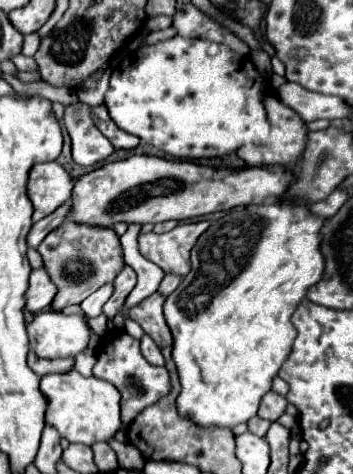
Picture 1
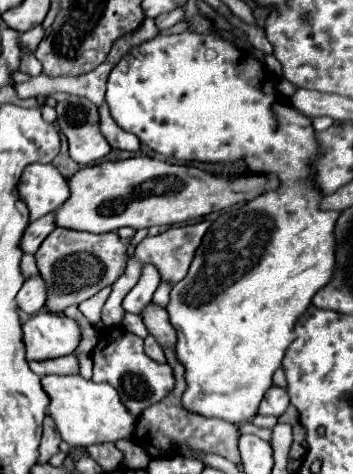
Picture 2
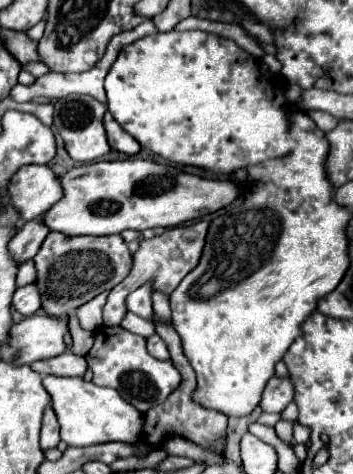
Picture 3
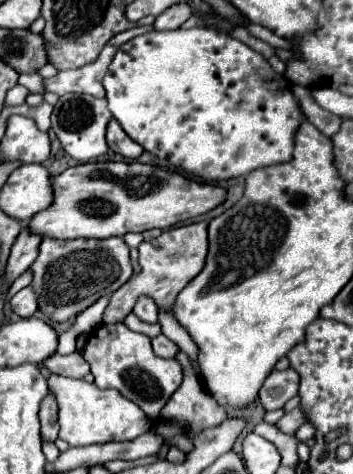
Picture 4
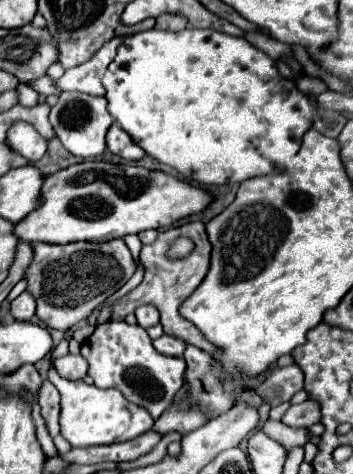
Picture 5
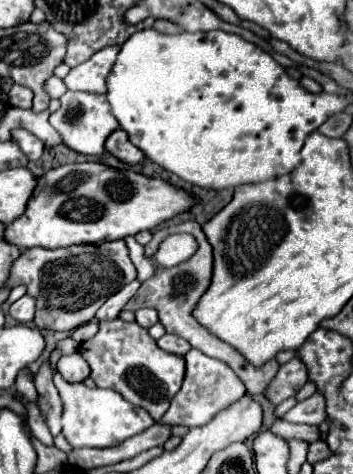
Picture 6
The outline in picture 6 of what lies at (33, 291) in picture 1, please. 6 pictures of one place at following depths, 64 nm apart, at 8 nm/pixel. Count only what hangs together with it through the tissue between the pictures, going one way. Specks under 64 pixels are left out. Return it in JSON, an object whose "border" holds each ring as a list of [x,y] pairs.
{"border":[[[28,294],[10,306],[10,316],[22,324],[30,324],[34,318],[34,312],[36,312],[36,300],[32,300],[32,296]]]}

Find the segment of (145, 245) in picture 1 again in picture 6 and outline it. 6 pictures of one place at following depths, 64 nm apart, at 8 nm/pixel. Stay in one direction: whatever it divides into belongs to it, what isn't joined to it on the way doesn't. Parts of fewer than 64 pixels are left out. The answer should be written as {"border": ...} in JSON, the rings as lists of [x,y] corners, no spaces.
{"border":[[[190,220],[190,222],[174,224],[172,228],[154,230],[154,232],[152,232],[152,240],[146,244],[146,256],[150,256],[150,254],[154,254],[154,252],[158,250],[158,244],[160,244],[160,240],[162,240],[162,232],[190,232],[190,234],[198,240],[198,252],[196,252],[188,262],[178,264],[178,266],[174,266],[174,268],[162,268],[162,270],[158,270],[150,280],[142,282],[140,290],[136,292],[136,296],[126,304],[126,310],[134,310],[134,312],[136,312],[136,310],[140,310],[140,308],[154,308],[154,310],[158,312],[158,318],[160,318],[160,322],[164,324],[164,328],[166,328],[168,334],[182,336],[182,338],[186,338],[186,340],[192,344],[192,348],[198,348],[200,352],[204,352],[204,354],[208,354],[208,356],[212,356],[212,358],[218,358],[218,360],[226,362],[226,364],[236,372],[236,376],[244,382],[244,386],[246,386],[246,390],[248,390],[250,394],[264,394],[266,388],[268,388],[268,384],[270,384],[272,378],[276,376],[280,364],[278,364],[274,358],[268,360],[264,366],[254,366],[254,364],[250,364],[236,348],[232,348],[232,346],[228,346],[226,342],[222,342],[220,338],[216,338],[208,328],[204,328],[204,326],[192,316],[194,308],[198,306],[200,298],[206,294],[206,290],[208,290],[208,286],[210,286],[210,282],[212,282],[212,246],[210,246],[210,242],[208,242],[206,236],[204,236],[202,226],[200,226],[198,222],[192,222],[192,220]]]}

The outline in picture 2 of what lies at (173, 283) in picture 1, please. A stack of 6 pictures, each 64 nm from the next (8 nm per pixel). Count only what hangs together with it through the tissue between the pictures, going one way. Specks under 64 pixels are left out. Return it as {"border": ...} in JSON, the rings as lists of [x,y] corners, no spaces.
{"border":[[[162,282],[162,284],[156,288],[152,302],[154,302],[156,306],[160,306],[160,308],[166,308],[166,306],[168,306],[168,300],[170,300],[170,290],[172,290],[172,286]]]}

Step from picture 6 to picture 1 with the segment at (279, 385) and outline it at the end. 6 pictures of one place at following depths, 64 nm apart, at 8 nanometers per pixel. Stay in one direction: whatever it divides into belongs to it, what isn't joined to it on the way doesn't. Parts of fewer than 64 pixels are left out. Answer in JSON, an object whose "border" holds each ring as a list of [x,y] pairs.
{"border":[[[270,390],[270,392],[264,394],[264,398],[262,398],[258,416],[274,422],[274,420],[278,420],[278,418],[284,414],[286,406],[288,406],[288,400],[286,400],[284,396],[280,396],[280,394],[276,394],[276,392]]]}

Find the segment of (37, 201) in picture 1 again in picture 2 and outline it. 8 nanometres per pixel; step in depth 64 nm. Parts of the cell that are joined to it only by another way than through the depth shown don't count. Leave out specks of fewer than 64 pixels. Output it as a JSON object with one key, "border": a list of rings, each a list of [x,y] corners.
{"border":[[[52,164],[26,166],[16,190],[30,210],[30,220],[54,212],[70,196],[66,178]]]}

